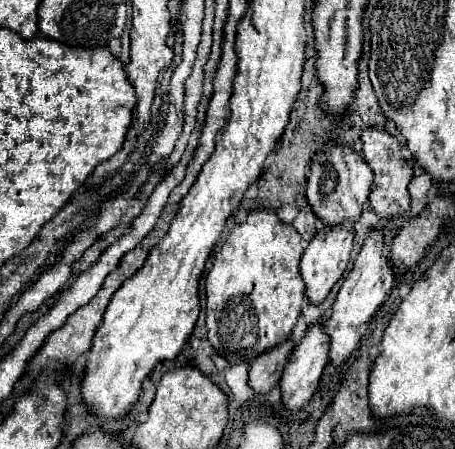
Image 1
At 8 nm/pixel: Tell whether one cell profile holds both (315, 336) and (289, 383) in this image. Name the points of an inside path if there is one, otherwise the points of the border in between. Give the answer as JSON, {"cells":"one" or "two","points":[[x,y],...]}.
{"cells":"one","points":[[304,361]]}

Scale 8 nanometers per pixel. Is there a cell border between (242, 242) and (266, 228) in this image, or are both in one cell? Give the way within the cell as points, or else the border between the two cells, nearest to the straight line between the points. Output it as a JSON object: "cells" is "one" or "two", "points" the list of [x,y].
{"cells":"one","points":[[252,232]]}

